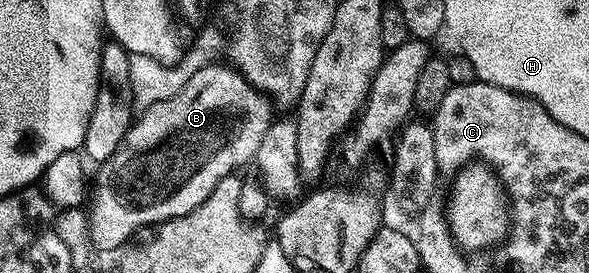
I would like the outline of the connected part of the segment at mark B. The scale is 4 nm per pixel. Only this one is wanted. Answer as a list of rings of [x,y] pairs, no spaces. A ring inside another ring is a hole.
[[[216,63],[197,71],[173,99],[161,99],[161,103],[153,103],[153,107],[142,110],[134,118],[125,139],[121,139],[117,151],[98,166],[96,177],[94,174],[93,200],[89,208],[92,246],[99,251],[118,250],[140,229],[189,215],[193,207],[205,203],[221,179],[232,176],[242,165],[250,166],[254,162],[261,139],[265,139],[265,131],[269,131],[273,120],[271,103],[273,105],[272,98],[238,69],[227,63]]]

